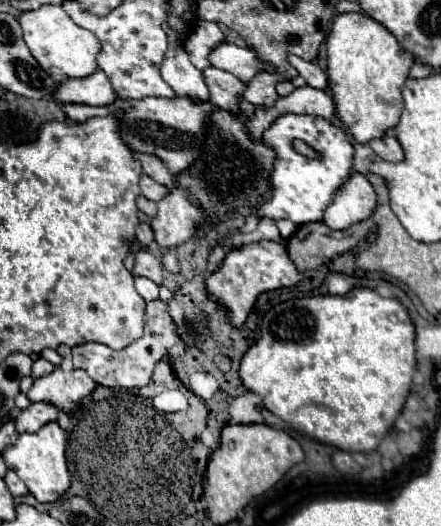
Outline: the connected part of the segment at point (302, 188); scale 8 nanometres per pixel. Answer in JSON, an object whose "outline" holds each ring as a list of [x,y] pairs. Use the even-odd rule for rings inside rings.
{"outline":[[[287,114],[277,118],[271,128],[263,134],[263,140],[279,152],[279,160],[275,162],[275,172],[271,174],[273,184],[273,196],[267,200],[267,204],[261,204],[257,208],[257,214],[281,220],[287,218],[295,224],[307,224],[307,222],[319,222],[323,218],[323,208],[333,200],[335,192],[347,182],[353,162],[353,144],[347,140],[347,134],[343,128],[317,118],[317,116],[295,116]],[[299,136],[307,136],[307,146],[321,154],[321,158],[307,158],[293,150],[293,140]]]}

